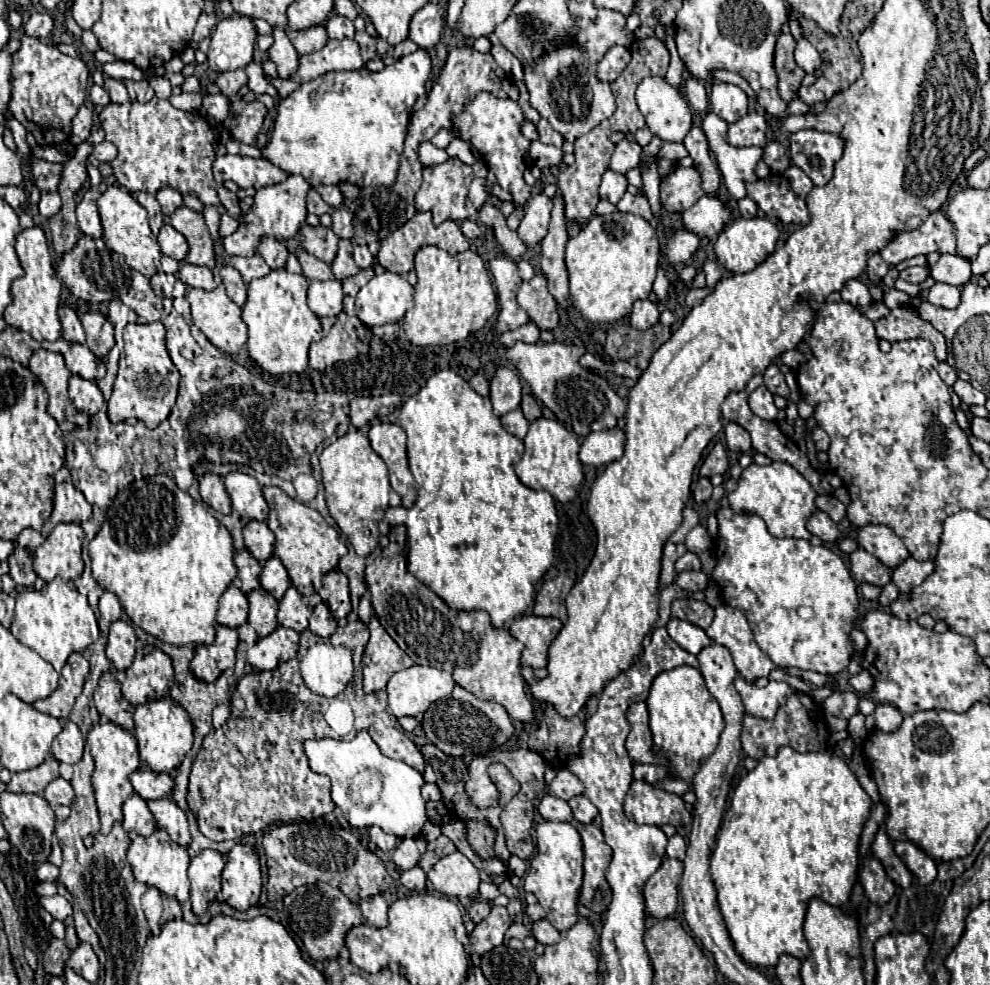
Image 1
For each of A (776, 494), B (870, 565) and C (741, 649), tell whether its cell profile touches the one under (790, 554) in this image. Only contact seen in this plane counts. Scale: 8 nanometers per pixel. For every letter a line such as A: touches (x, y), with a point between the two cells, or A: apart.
A: touches (765, 523)
B: touches (851, 572)
C: touches (752, 634)

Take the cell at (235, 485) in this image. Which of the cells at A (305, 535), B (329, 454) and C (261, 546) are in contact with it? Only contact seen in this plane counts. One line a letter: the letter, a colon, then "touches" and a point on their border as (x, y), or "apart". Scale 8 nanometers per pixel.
A: touches (266, 502)
B: apart
C: touches (255, 519)

